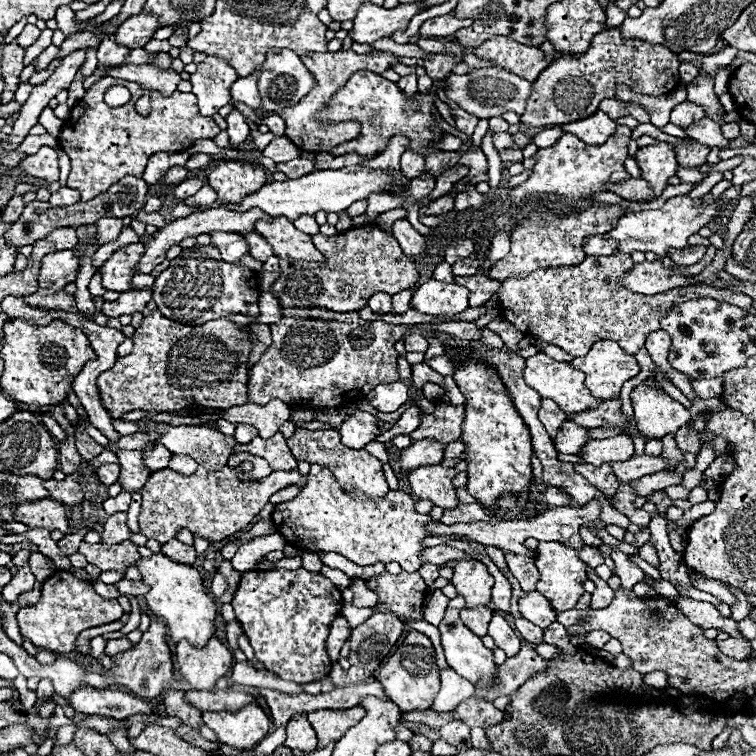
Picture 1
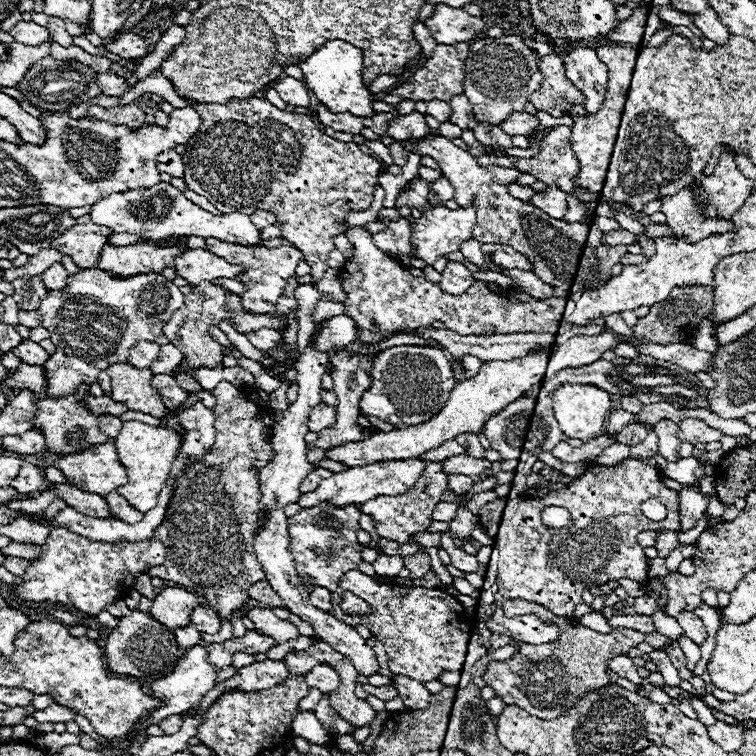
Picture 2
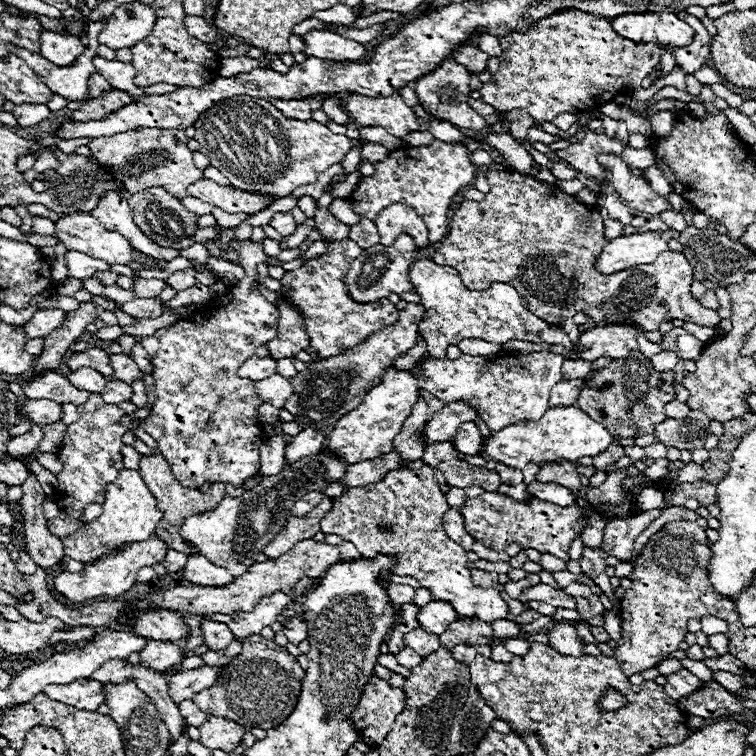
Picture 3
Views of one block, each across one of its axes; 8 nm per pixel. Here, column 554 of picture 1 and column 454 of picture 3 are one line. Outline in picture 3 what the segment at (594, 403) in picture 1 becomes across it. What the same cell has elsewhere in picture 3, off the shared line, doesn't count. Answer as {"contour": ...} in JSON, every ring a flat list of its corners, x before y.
{"contour":[[530,352,530,354,520,354,520,356,510,356,510,354,498,354,494,358,490,356,468,356,462,354,456,360,428,360,424,364,416,364,412,370,418,376,418,386,442,402,468,402,472,408,476,408,478,416,488,424,492,432,498,432,510,424,522,422,524,420,537,421,548,409,548,400,551,388,562,378,562,364,564,358,560,354,552,352]]}

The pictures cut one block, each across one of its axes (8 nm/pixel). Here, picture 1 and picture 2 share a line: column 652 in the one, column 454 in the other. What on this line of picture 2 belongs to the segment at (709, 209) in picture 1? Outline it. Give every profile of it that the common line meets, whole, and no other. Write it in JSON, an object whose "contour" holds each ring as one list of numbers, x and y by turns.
{"contour":[[436,206,436,208,424,210,422,218,418,218,412,228,412,246,414,246,416,256,420,260,424,260,426,264,434,264,436,258,458,252,460,244,470,238,474,224,476,224,476,208,474,206,458,208,458,210]]}

